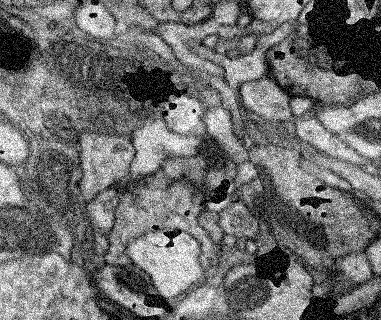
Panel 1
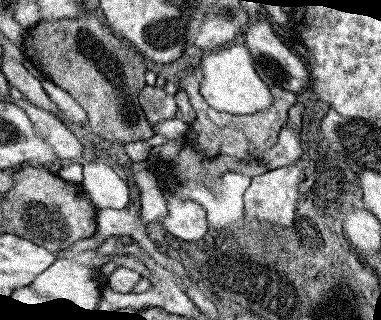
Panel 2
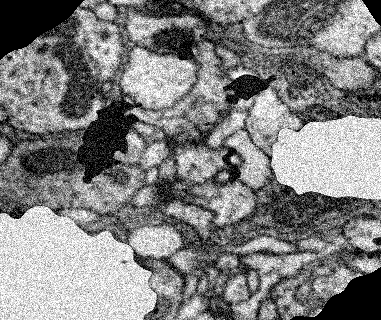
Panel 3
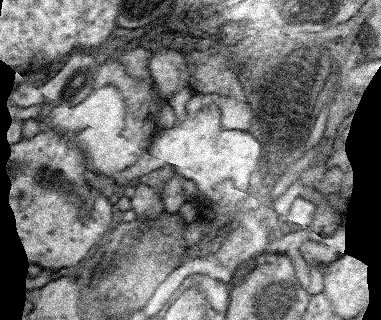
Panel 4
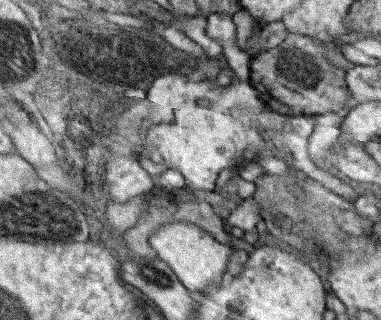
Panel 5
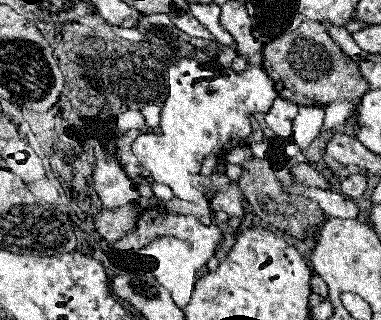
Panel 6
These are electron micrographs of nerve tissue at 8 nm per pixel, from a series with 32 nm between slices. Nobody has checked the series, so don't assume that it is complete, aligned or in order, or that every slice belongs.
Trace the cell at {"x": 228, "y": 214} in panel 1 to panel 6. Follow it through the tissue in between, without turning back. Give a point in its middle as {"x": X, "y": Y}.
{"x": 232, "y": 202}

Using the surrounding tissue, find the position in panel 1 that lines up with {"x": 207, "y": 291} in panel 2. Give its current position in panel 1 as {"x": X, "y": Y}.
{"x": 148, "y": 51}

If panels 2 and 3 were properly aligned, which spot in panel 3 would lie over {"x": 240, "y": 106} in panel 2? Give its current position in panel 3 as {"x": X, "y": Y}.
{"x": 181, "y": 87}

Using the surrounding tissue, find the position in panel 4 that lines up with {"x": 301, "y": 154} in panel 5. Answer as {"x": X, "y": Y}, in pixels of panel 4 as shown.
{"x": 198, "y": 265}

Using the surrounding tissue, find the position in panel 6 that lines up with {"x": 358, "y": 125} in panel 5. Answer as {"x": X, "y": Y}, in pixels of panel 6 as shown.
{"x": 372, "y": 114}

